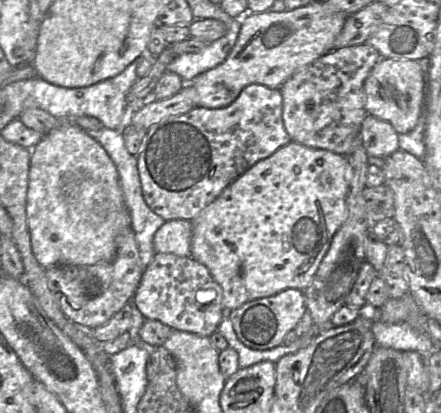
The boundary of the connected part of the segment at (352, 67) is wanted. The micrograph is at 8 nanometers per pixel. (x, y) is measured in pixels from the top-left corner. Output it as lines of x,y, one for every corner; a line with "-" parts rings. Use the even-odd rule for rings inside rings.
368,43
335,49
287,79
279,89
282,120
291,141
349,156
358,144
361,125
367,115
364,81
381,58

